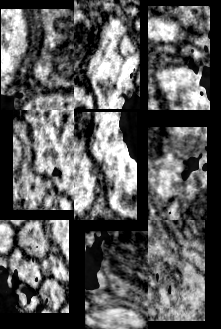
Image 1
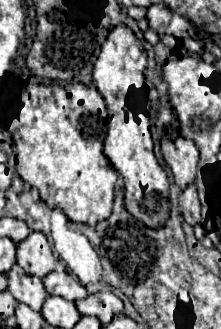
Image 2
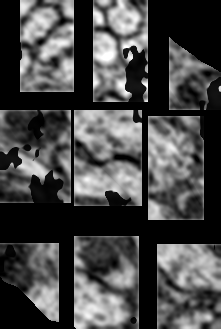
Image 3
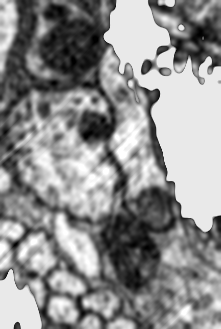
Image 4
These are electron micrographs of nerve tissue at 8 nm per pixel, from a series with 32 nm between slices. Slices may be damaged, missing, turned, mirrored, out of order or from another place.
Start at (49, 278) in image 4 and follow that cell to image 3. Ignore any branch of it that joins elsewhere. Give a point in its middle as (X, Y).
(63, 38)

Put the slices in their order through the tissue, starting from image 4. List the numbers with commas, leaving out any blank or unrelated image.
4, 2, 1, 3

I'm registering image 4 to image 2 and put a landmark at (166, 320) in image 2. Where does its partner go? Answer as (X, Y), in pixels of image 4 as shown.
(170, 317)

